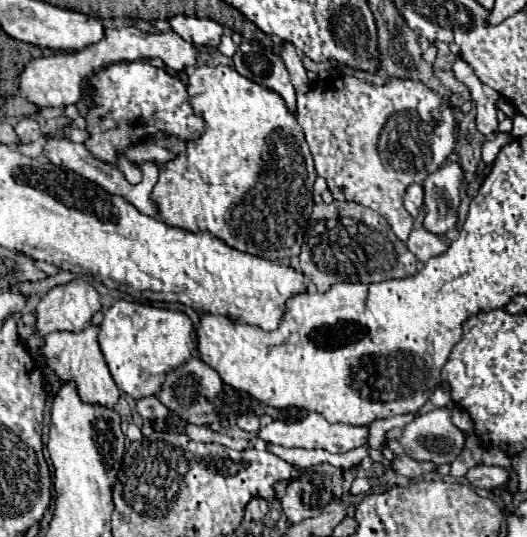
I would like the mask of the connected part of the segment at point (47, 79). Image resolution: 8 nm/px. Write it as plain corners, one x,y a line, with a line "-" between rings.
109,27
105,31
105,39
77,53
59,53
59,55
39,57
29,61
29,65
21,73
19,85
21,85
21,93
39,107
67,107
81,101
83,85
85,85
83,81
87,81
99,69
105,69
113,63
123,63
123,61
131,63
131,61
143,61
153,57
163,59
163,63
173,71
183,71
187,67
195,67
199,51
193,43
183,41
175,31
141,33
137,27
125,27
125,29

